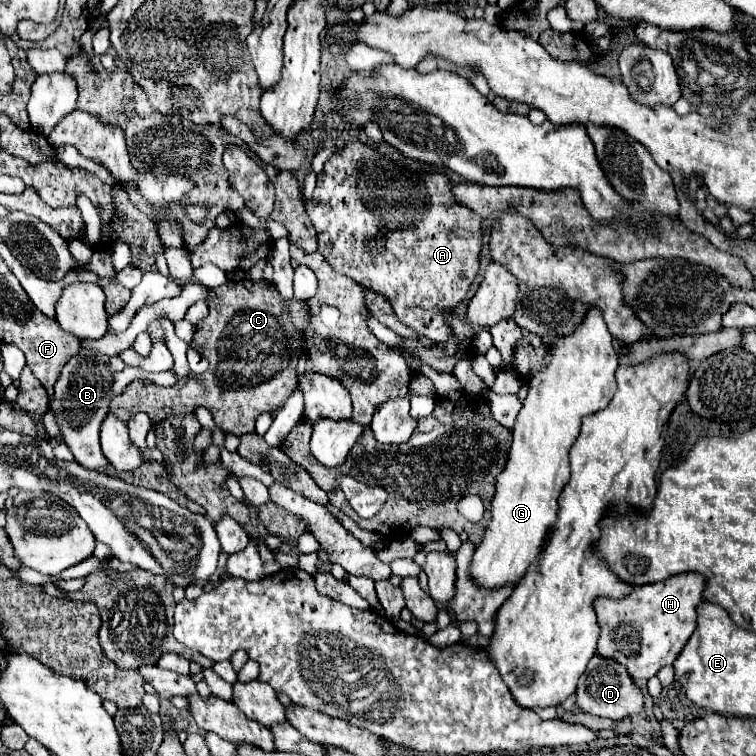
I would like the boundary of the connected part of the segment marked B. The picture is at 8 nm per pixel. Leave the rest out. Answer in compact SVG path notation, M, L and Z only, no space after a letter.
M80 351L74 355L66 367L62 369L56 385L54 385L54 395L50 399L50 413L54 415L64 443L72 449L76 461L86 467L86 469L100 469L106 463L106 457L100 451L100 425L108 415L108 405L110 401L124 391L124 387L136 379L142 379L146 371L142 369L126 369L122 373L112 371L110 361L106 355L98 351Z

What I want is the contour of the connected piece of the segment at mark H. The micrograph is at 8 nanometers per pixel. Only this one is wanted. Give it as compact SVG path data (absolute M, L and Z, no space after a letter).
M678 573L664 581L638 585L622 599L598 597L594 611L602 629L596 655L618 659L634 681L648 681L658 669L672 665L696 629L696 607L702 601L704 577L700 573Z

